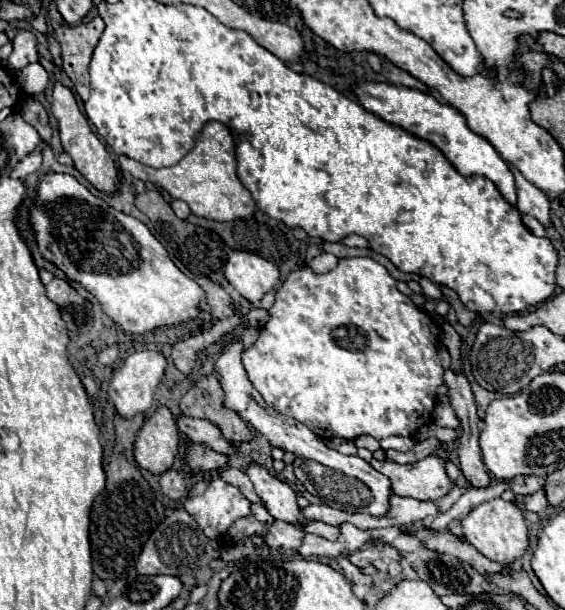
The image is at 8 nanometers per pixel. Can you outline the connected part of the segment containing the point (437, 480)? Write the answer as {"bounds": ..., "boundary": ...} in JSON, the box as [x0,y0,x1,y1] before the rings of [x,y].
{"bounds":[370,457,452,501],"boundary":[[[426,457],[410,465],[400,465],[388,459],[372,459],[370,465],[390,479],[392,493],[400,497],[436,501],[452,489],[452,481],[448,479],[444,471],[444,461],[440,457]]]}

